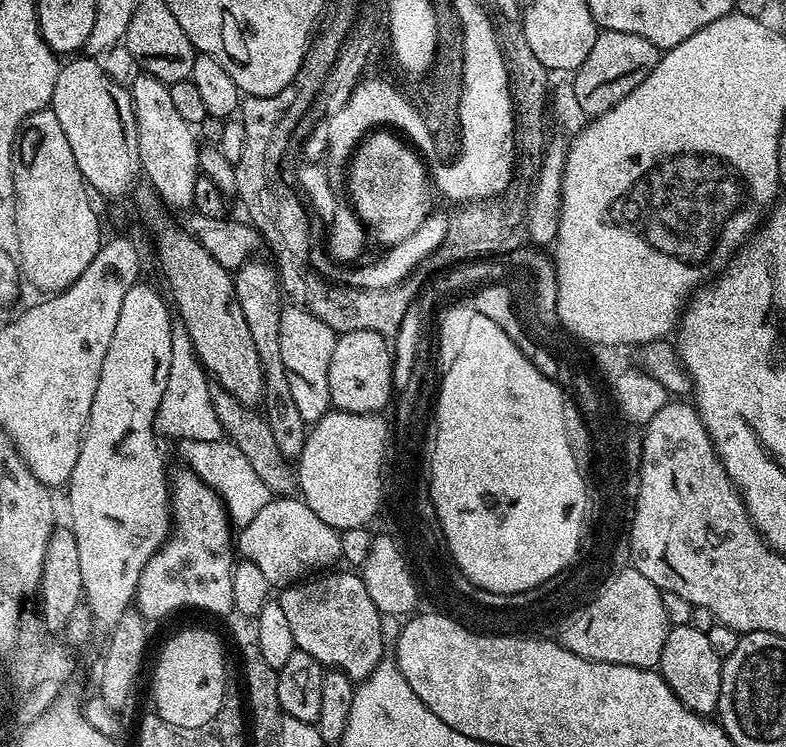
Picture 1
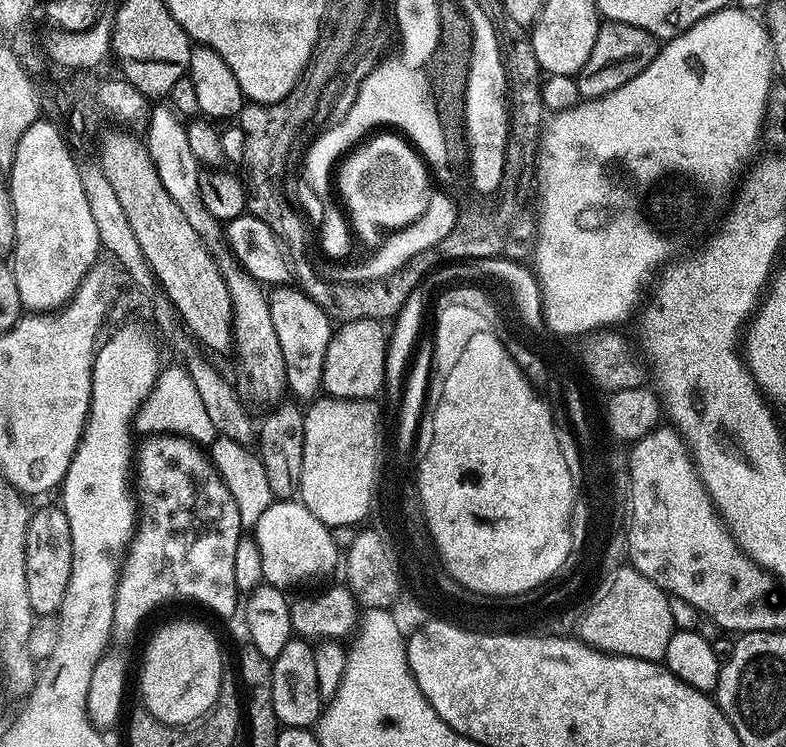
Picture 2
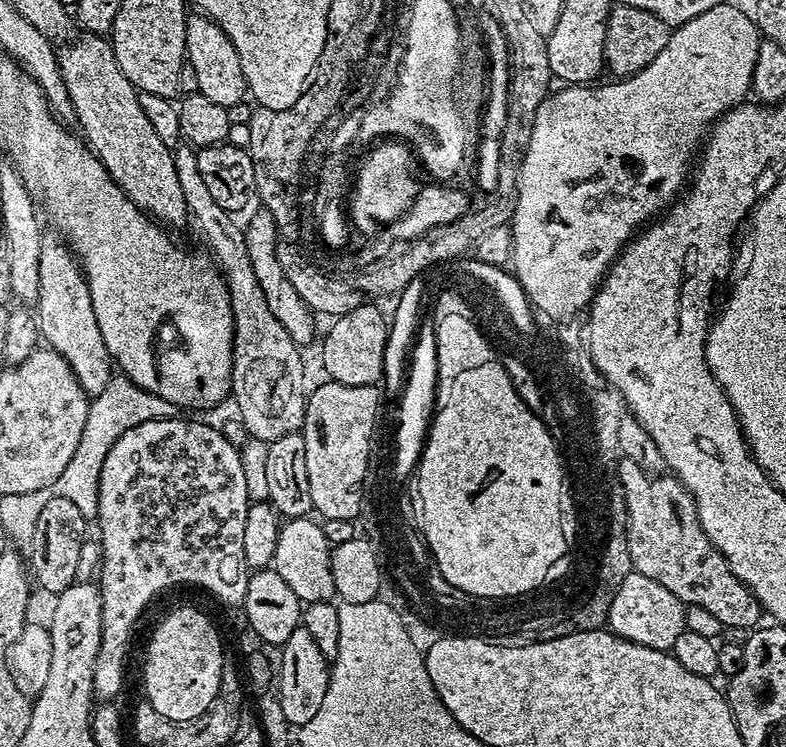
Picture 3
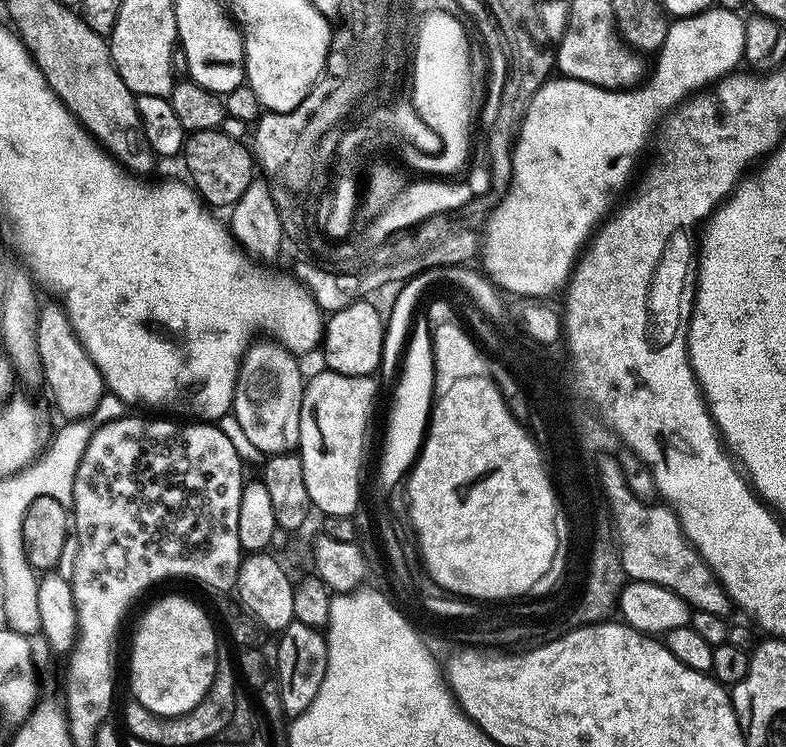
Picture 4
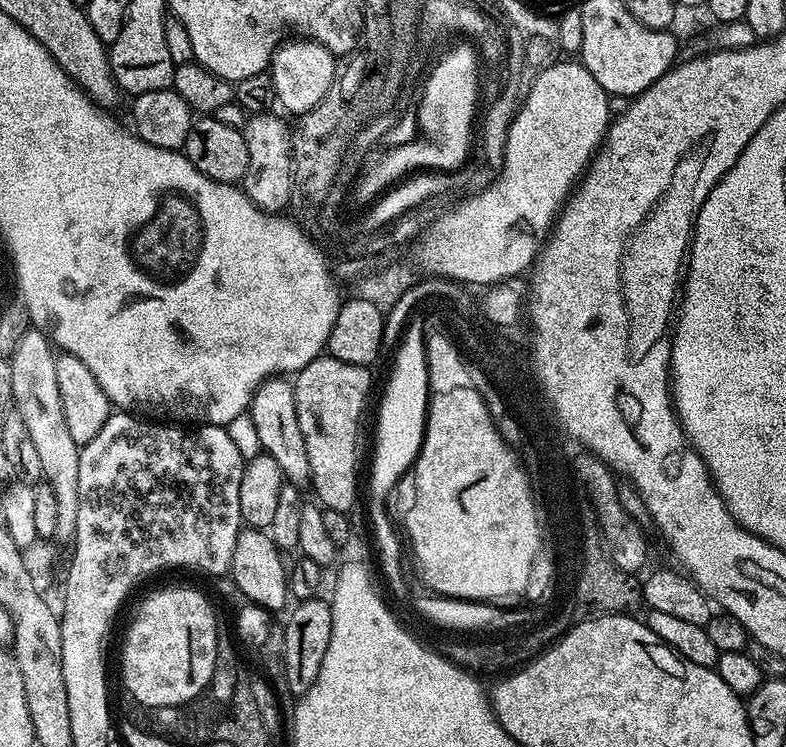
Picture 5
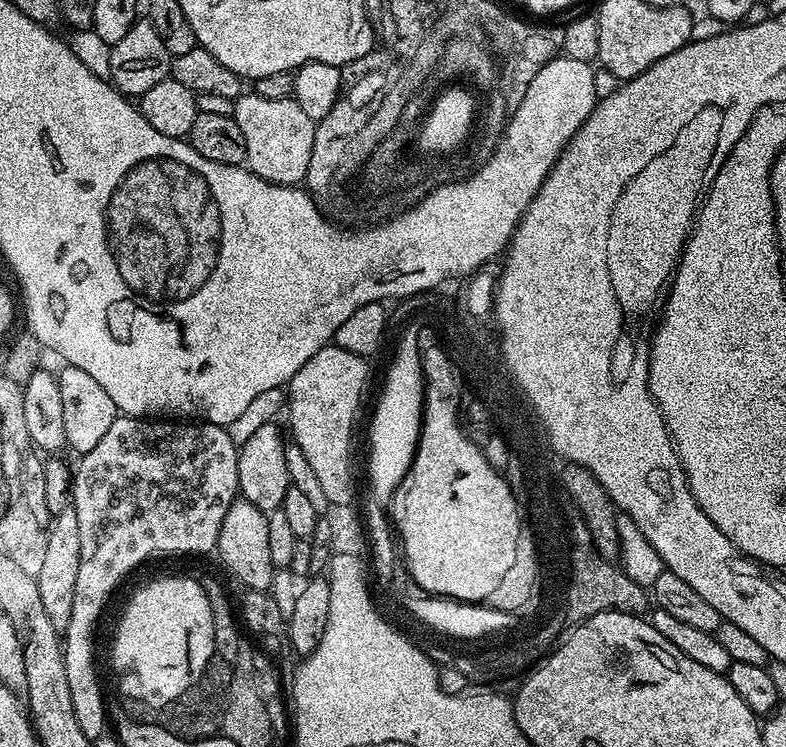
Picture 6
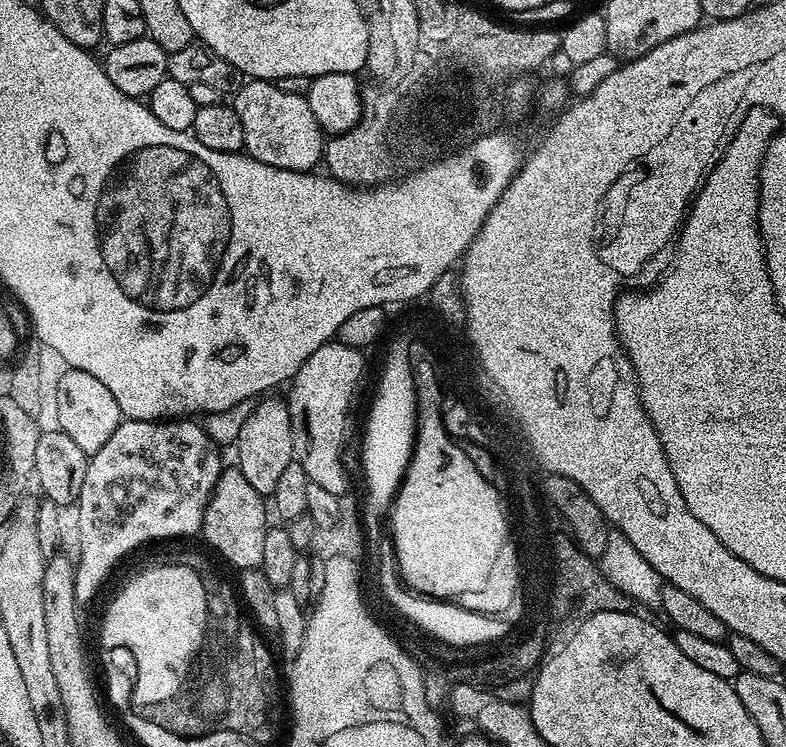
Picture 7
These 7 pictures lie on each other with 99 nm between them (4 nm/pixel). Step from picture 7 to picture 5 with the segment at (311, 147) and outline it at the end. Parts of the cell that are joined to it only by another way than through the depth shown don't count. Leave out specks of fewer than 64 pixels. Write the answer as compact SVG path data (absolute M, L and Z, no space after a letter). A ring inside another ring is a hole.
M271 114L253 115L246 125L250 162L242 181L244 193L256 207L269 214L280 214L289 207L292 198L293 133L285 117Z

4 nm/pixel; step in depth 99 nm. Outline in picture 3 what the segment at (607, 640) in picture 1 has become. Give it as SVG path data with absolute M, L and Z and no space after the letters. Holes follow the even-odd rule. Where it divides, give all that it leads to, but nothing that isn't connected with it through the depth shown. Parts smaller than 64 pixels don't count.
M633 570L622 579L613 601L610 602L606 613L607 627L614 635L630 642L666 652L674 646L674 642L678 642L678 634L686 630L685 607L682 601L674 598L674 594L670 594L670 590L666 590L666 586L661 586L659 582L654 582L654 578L646 578L642 573Z

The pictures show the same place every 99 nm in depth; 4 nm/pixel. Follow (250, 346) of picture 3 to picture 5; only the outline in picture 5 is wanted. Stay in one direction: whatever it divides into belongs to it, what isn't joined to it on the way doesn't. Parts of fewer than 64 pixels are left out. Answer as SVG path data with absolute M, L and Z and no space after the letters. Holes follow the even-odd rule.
M283 375L263 380L252 395L250 415L254 428L258 430L261 449L278 462L285 481L297 486L307 485L312 478L310 454L306 454L306 438L302 434L302 426L298 426L298 406L293 381Z

